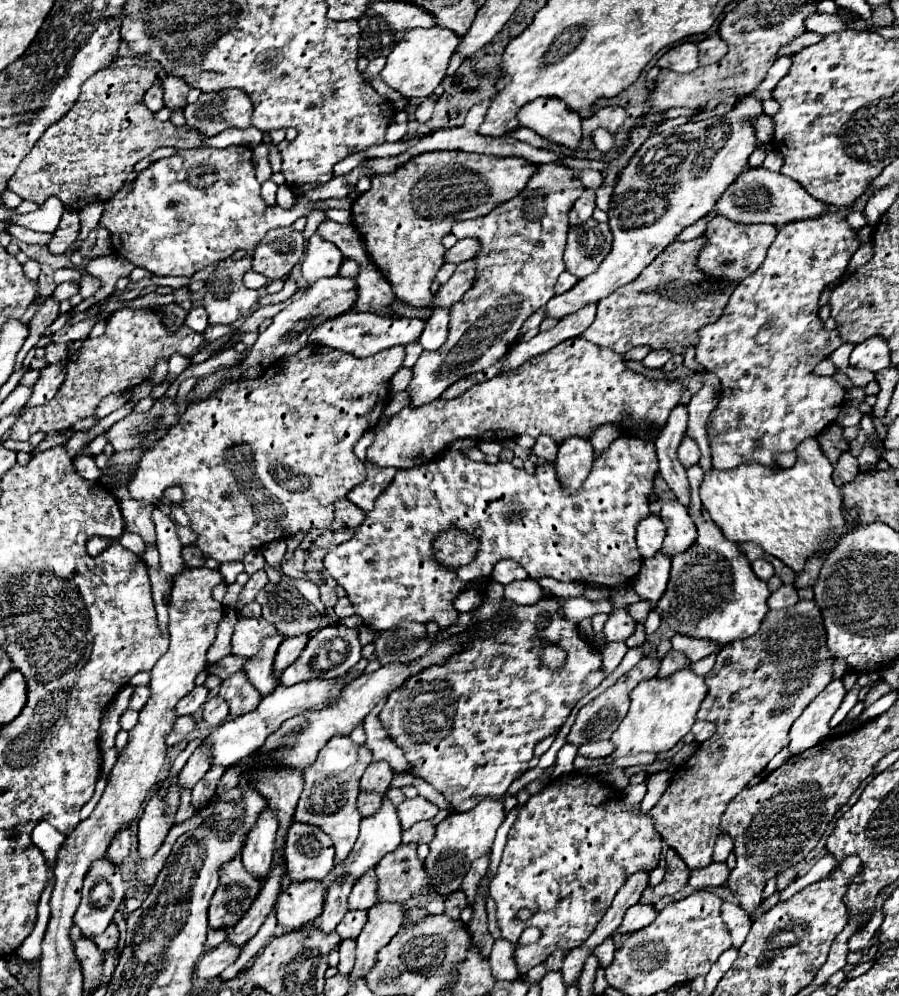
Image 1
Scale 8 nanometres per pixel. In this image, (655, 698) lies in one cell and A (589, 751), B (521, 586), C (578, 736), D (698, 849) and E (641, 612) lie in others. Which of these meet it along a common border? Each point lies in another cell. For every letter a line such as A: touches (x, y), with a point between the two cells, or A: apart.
A: touches (613, 746)
B: apart
C: touches (629, 704)
D: touches (704, 697)
E: apart

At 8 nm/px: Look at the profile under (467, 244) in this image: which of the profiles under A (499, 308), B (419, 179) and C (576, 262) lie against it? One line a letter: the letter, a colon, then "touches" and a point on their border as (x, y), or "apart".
A: touches (479, 243)
B: touches (444, 256)
C: apart

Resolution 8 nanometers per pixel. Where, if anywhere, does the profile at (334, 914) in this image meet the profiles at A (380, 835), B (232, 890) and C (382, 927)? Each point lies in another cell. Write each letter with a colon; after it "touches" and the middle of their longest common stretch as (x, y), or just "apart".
A: touches (344, 878)
B: apart
C: apart

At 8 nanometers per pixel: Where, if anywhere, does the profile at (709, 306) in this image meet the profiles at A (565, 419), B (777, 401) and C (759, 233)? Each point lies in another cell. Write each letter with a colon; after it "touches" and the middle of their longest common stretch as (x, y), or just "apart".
A: touches (600, 345)
B: touches (717, 319)
C: touches (706, 272)

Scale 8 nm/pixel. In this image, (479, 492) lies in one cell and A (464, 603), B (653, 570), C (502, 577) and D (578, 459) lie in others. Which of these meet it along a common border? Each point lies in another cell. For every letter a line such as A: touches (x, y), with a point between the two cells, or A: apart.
A: touches (453, 603)
B: touches (638, 572)
C: touches (512, 559)
D: touches (580, 484)

